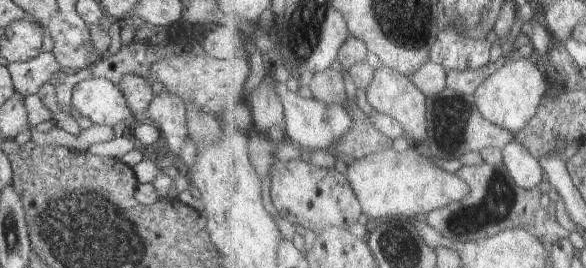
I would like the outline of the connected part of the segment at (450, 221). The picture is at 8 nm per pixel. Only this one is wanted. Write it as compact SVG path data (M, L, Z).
M484 162L474 166L463 165L456 174L471 185L471 193L465 199L431 211L423 217L431 227L445 237L457 242L480 241L517 227L527 228L543 241L556 242L569 237L570 231L555 219L554 205L545 208L539 204L541 187L531 189L520 187L515 183L505 163L489 165Z

